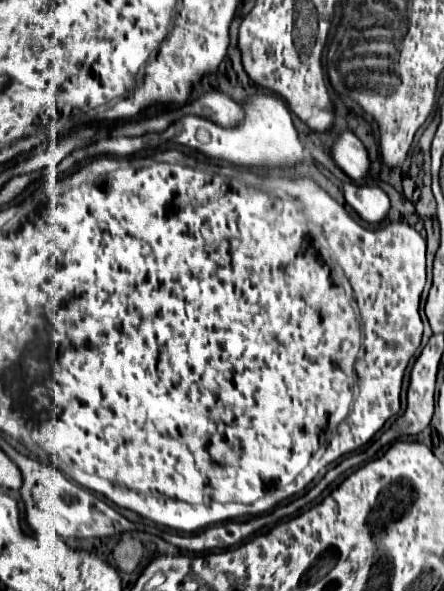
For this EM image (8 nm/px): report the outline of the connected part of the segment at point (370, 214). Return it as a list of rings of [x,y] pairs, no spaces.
[[[345,183],[343,193],[347,203],[359,213],[359,217],[371,225],[381,223],[389,213],[389,197],[377,185]]]

